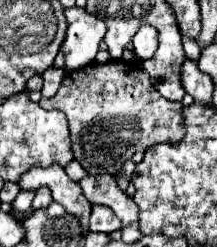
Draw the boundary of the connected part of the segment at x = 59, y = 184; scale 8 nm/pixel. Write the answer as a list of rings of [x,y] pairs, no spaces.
[[[35,166],[27,170],[27,174],[23,174],[23,178],[19,180],[21,190],[37,190],[41,186],[47,186],[53,192],[53,200],[59,202],[67,212],[79,216],[81,224],[87,226],[91,204],[83,196],[79,184],[73,182],[61,166]]]

